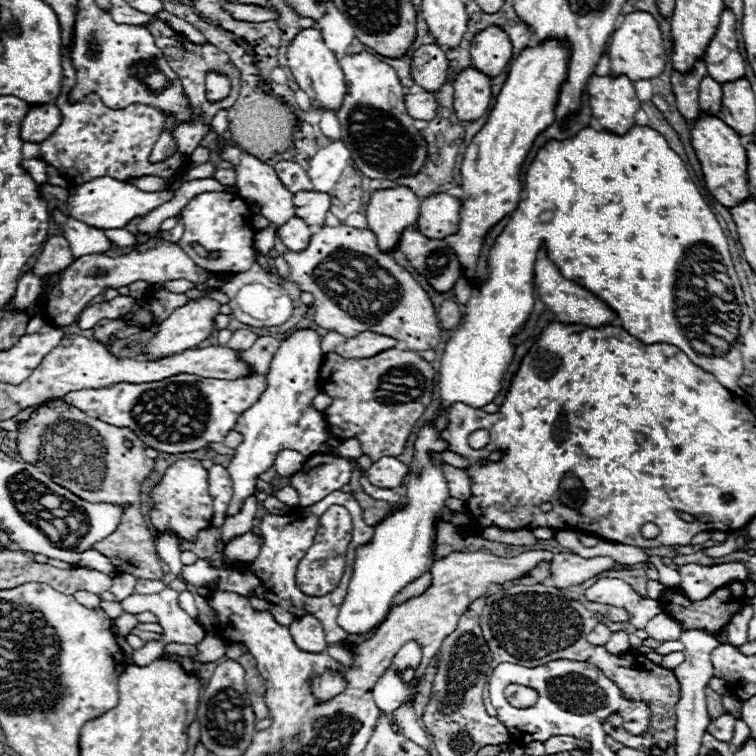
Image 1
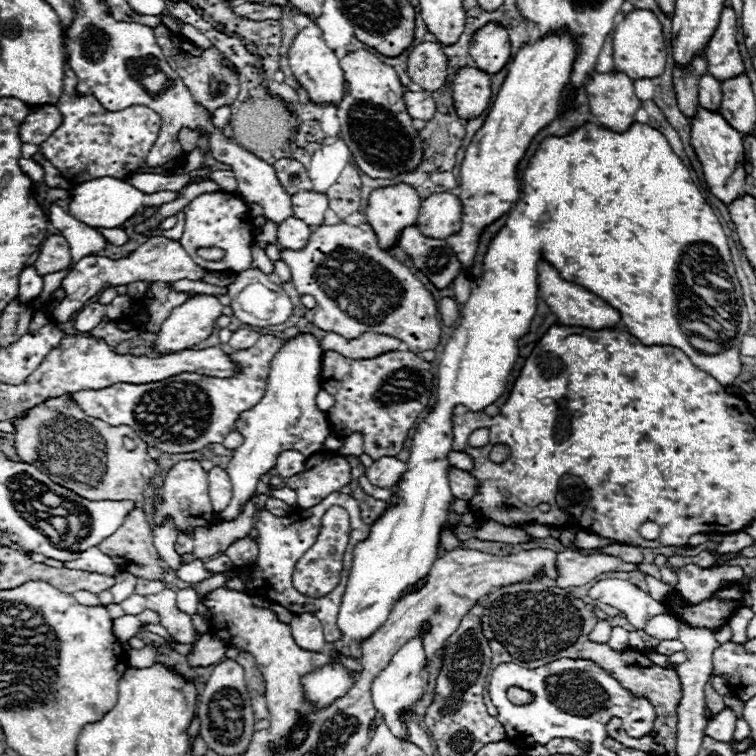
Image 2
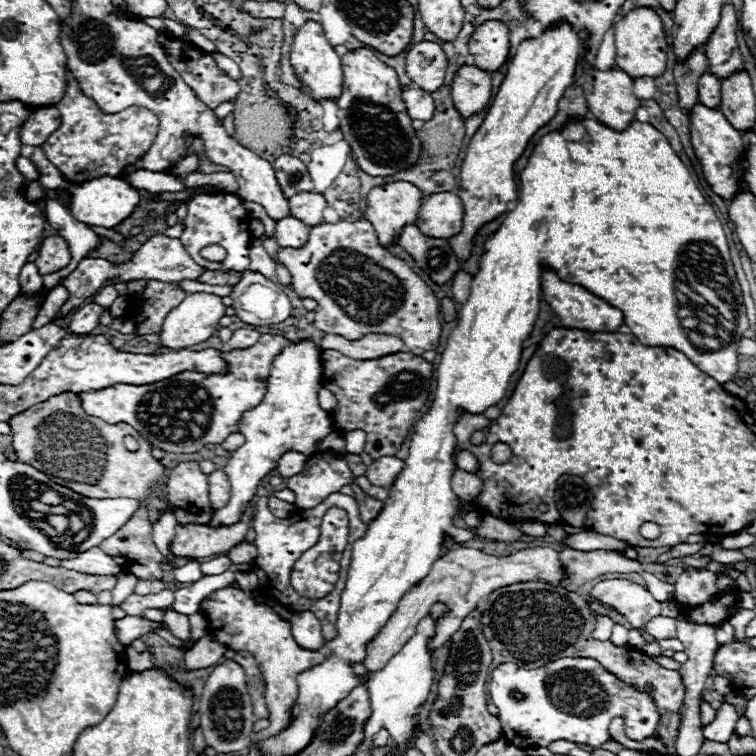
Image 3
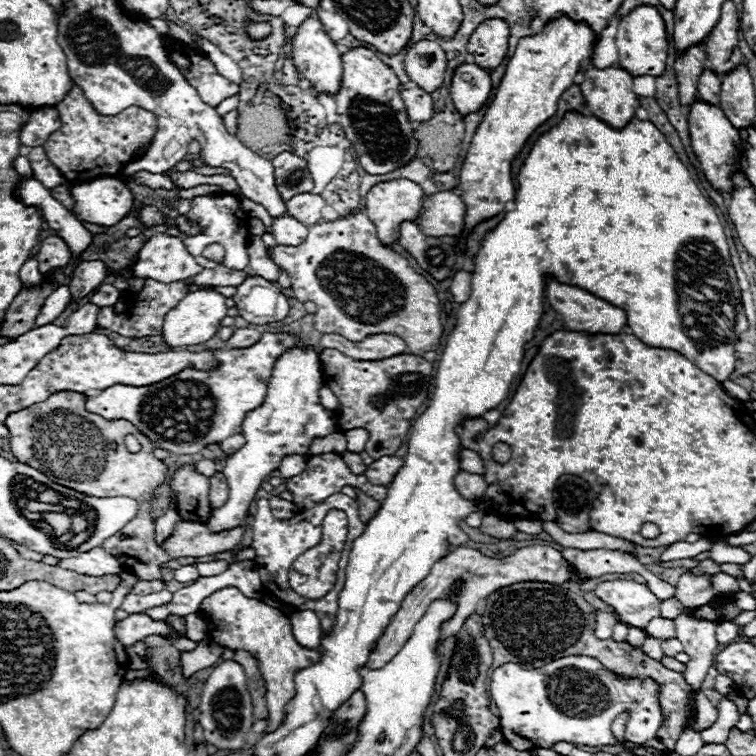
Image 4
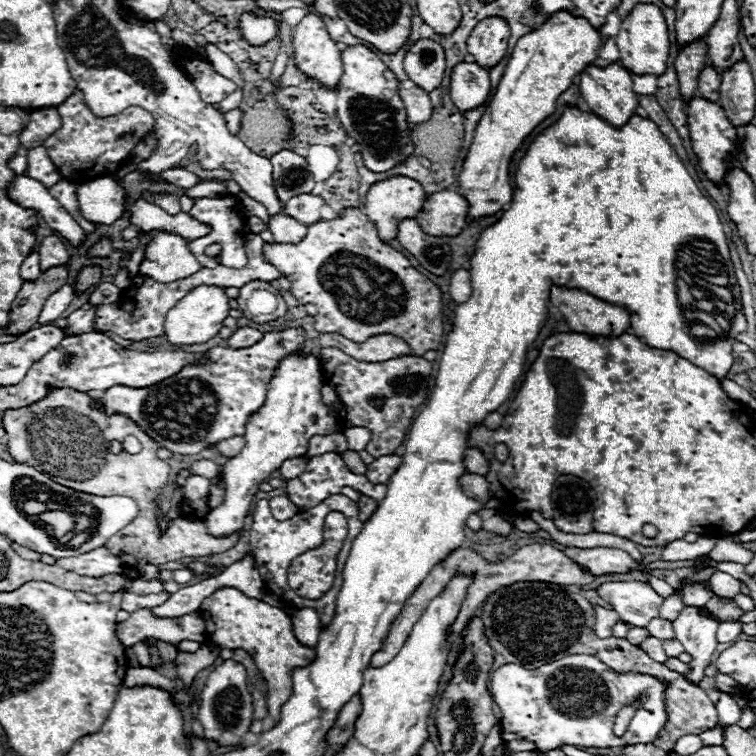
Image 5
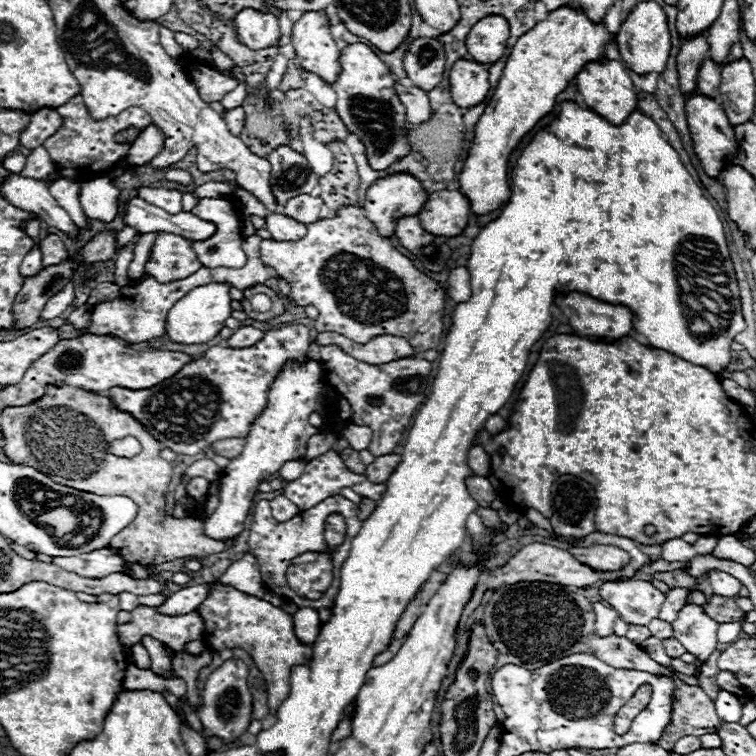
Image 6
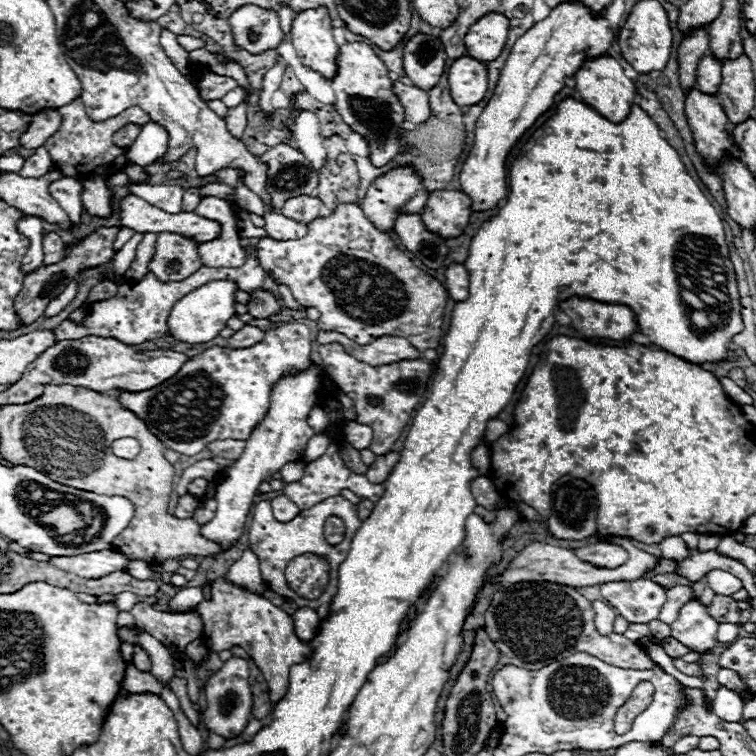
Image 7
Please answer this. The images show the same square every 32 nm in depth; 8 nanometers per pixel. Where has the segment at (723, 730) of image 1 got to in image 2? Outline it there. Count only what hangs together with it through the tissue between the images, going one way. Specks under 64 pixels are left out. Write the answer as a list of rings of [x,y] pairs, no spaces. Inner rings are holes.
[[[724,708],[712,722],[708,722],[704,734],[714,738],[714,740],[722,740],[722,742],[730,742],[732,734],[734,734],[734,724],[736,724],[738,716],[732,708]]]

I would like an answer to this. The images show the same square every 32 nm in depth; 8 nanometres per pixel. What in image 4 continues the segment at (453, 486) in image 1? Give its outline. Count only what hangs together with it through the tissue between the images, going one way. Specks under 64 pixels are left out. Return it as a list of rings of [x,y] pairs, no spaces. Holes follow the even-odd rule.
[[[460,472],[456,478],[454,478],[454,484],[456,484],[456,490],[468,498],[468,500],[480,500],[484,498],[484,490],[486,490],[486,482],[482,476],[478,474],[470,474],[470,472]]]

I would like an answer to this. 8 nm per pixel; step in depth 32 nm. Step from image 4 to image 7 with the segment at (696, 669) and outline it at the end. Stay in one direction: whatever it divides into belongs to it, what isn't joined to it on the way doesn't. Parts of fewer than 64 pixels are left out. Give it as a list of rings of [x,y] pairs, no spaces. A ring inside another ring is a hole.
[[[692,598],[680,608],[678,620],[672,624],[672,638],[704,654],[716,644],[716,630],[718,622],[706,612],[706,606]]]

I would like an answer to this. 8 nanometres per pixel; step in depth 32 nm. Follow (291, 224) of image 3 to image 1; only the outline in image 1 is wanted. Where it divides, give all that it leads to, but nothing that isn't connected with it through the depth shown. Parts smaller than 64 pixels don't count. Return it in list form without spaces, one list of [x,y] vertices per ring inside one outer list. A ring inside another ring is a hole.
[[[294,216],[286,224],[278,226],[278,236],[280,236],[280,240],[284,242],[284,246],[288,250],[300,252],[300,250],[304,250],[310,244],[312,230],[310,230],[308,224],[304,224],[300,218]]]

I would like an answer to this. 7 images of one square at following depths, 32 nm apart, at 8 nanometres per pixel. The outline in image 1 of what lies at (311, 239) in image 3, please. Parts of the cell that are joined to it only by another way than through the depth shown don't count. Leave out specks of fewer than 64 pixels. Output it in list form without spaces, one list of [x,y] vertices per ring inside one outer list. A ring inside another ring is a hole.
[[[346,224],[322,226],[306,250],[286,252],[290,280],[300,292],[314,294],[314,322],[320,328],[358,336],[358,332],[382,332],[402,340],[408,350],[432,350],[440,342],[440,322],[428,292],[414,276],[376,244],[372,230]]]

